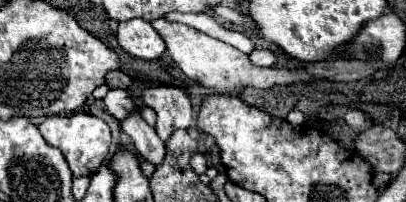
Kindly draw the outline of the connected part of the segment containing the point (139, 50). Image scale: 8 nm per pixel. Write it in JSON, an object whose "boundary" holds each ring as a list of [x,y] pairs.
{"boundary":[[[130,19],[118,23],[118,45],[138,59],[158,59],[164,53],[164,41],[156,29],[144,19]]]}

